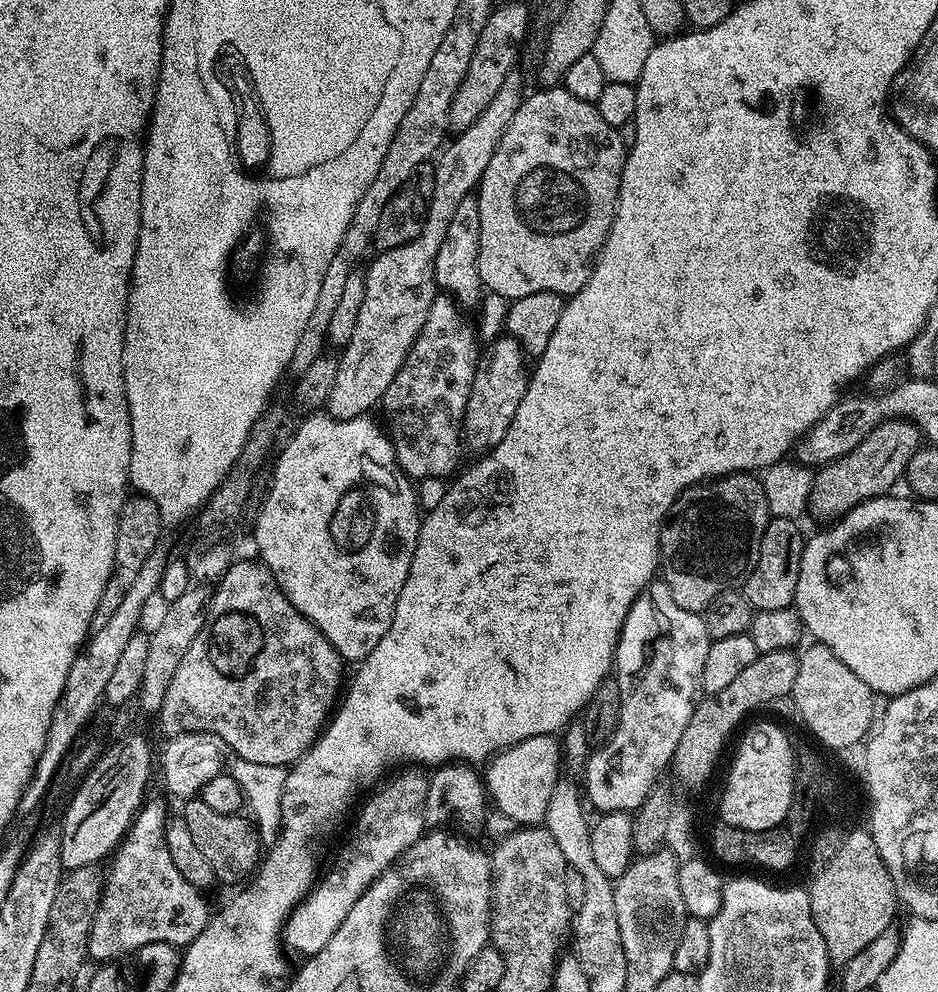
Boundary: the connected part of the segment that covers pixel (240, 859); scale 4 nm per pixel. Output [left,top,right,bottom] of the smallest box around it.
[182,798,262,884]

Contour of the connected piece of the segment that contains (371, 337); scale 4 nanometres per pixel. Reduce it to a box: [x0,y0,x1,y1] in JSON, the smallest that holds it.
[326,75,525,420]

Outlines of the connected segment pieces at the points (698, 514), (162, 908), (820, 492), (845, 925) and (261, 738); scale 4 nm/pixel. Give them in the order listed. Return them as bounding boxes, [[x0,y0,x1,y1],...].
[[660,472,773,613],[88,799,210,962],[810,420,922,522],[807,830,898,966],[158,559,346,768]]

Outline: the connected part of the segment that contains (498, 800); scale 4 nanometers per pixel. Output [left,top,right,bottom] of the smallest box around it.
[486,735,562,826]

